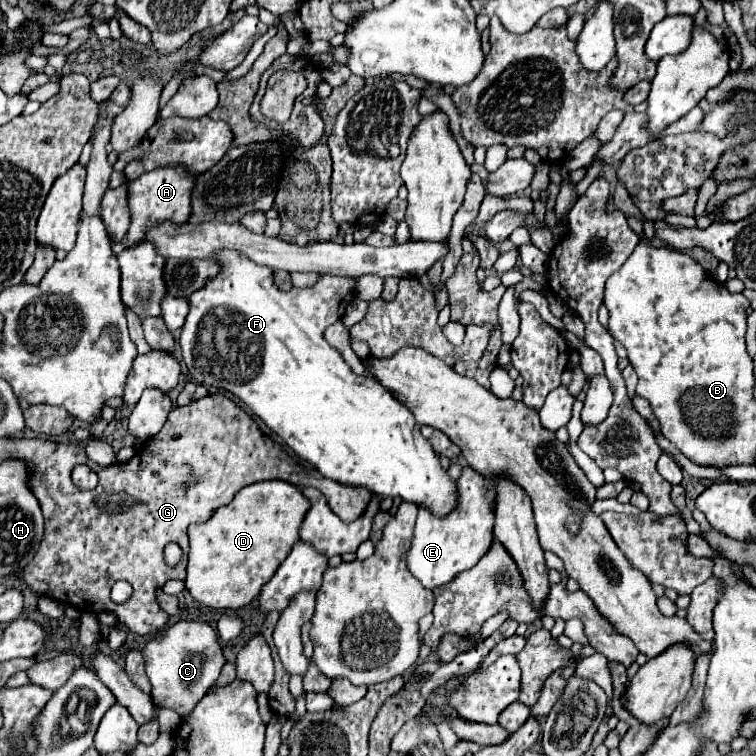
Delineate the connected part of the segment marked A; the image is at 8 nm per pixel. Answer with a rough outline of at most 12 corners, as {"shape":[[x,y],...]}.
{"shape":[[160,167],[126,181],[126,247],[186,223],[196,177]]}

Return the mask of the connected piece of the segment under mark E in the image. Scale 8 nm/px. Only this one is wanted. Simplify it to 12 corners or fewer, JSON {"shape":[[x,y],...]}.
{"shape":[[472,467],[460,503],[418,511],[408,571],[426,589],[474,567],[492,543],[494,491]]}

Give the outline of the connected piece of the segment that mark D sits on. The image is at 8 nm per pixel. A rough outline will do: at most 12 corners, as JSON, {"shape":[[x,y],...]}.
{"shape":[[290,483],[240,489],[188,527],[184,581],[240,609],[296,539],[310,501]]}

